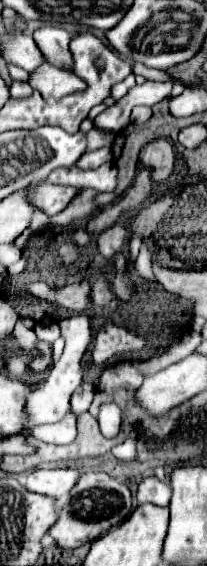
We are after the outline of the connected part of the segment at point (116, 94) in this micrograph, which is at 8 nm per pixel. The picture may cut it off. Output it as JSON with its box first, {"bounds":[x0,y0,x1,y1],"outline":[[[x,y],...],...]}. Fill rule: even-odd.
{"bounds":[111,74,136,99],"outline":[[[130,74],[124,81],[116,84],[112,88],[111,96],[115,99],[121,99],[128,91],[136,85],[135,75]]]}

